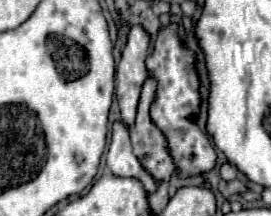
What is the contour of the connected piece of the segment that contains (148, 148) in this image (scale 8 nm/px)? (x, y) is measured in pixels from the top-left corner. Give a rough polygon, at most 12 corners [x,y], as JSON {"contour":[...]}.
{"contour":[[146,79],[130,129],[134,155],[168,183],[176,165],[148,113],[156,81]]}

